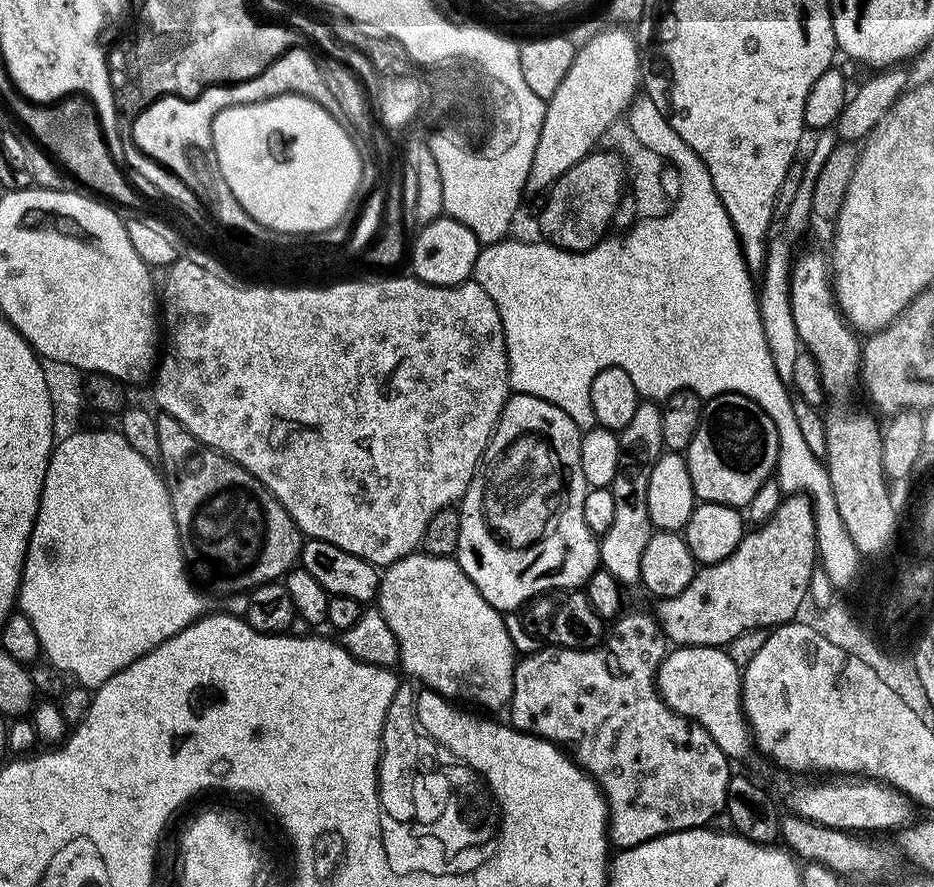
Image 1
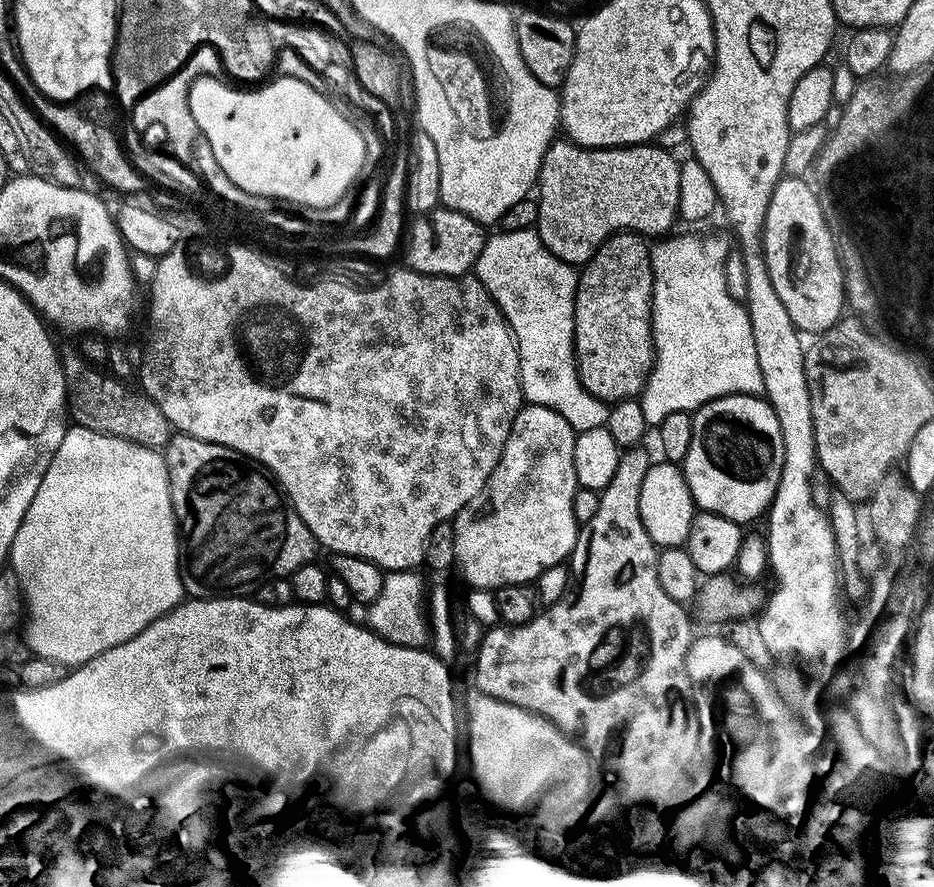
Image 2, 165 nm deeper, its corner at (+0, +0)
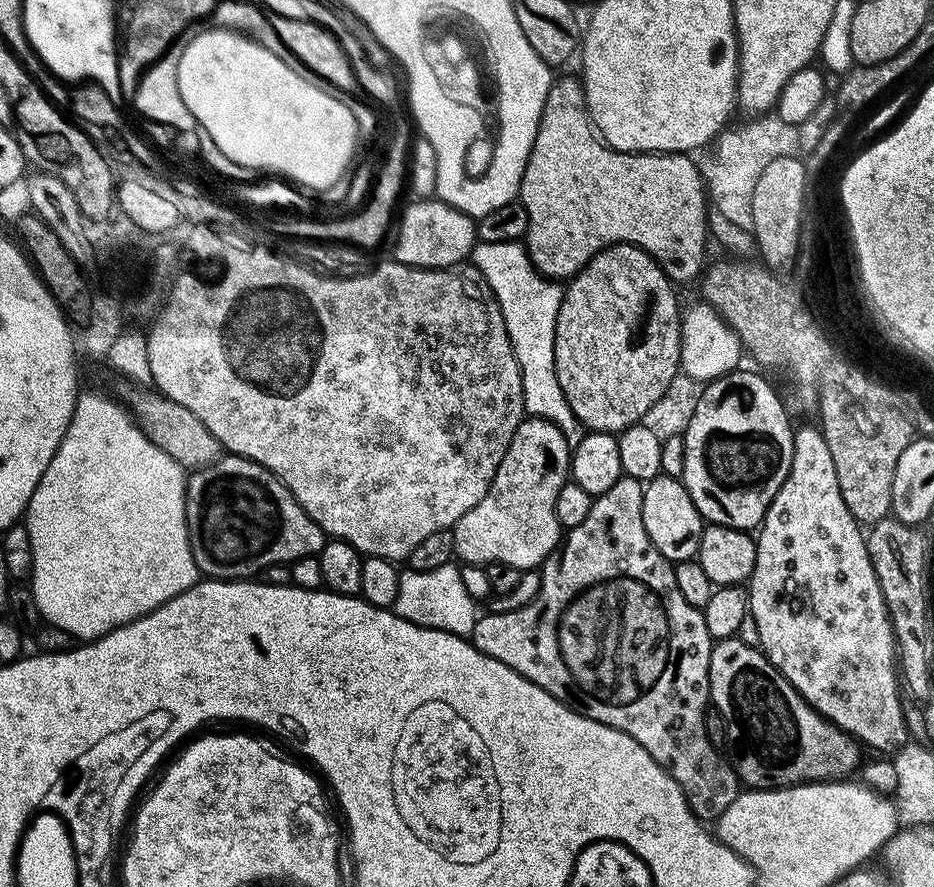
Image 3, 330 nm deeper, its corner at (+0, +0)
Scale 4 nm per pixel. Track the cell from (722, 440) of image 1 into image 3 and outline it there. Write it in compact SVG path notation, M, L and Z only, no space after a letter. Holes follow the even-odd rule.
M733 370L719 376L703 389L694 416L683 432L686 466L682 483L705 521L724 524L728 528L752 530L764 523L770 502L774 502L782 482L786 482L790 474L794 424L788 421L788 412L779 394L758 373L740 371Z

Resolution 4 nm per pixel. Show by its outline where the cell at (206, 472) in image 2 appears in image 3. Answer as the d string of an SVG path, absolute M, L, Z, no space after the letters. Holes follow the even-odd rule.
M222 454L213 464L207 464L206 466L195 469L195 471L187 477L184 485L184 493L186 494L186 522L188 523L190 550L194 554L194 562L200 567L201 573L203 573L205 577L214 580L256 578L259 577L261 573L263 573L264 568L268 566L274 566L275 564L291 565L293 560L301 560L304 556L320 555L320 551L326 539L323 530L309 518L306 514L306 510L302 510L302 506L296 501L294 494L290 494L290 490L275 474L270 470L266 470L266 466L249 460L246 456Z

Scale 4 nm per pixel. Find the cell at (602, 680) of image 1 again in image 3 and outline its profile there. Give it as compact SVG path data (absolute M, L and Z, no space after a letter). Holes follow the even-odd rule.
M621 475L610 490L603 492L601 496L595 497L592 501L592 509L582 521L582 526L574 526L567 529L562 543L556 551L544 561L540 572L541 588L538 594L528 605L517 608L509 607L509 612L492 612L489 616L481 615L477 619L474 630L470 637L472 645L482 654L510 666L522 678L534 682L546 694L550 694L555 700L561 700L563 704L577 712L579 716L590 718L599 724L610 726L614 730L622 730L622 734L630 734L634 742L638 742L678 782L678 786L684 791L684 796L688 800L688 805L696 813L698 819L705 822L715 821L734 802L734 798L742 791L741 781L734 771L733 765L723 760L721 749L715 748L708 741L706 726L704 725L704 711L710 705L710 693L708 691L708 675L710 674L710 654L714 643L712 635L706 630L704 613L701 609L690 606L686 598L678 591L678 582L674 582L674 564L665 558L650 542L650 534L646 534L646 526L642 522L642 498L644 497L644 484L639 480Z

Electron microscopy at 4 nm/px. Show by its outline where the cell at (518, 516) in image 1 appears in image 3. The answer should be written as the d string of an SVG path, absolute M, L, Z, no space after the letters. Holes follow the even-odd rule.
M526 418L514 430L506 458L498 466L490 482L490 490L474 510L462 514L462 518L451 529L456 547L456 556L465 565L487 566L506 562L506 566L518 566L520 569L539 569L544 561L556 551L562 540L562 529L558 514L554 514L554 502L558 502L558 490L570 480L570 445L568 439L545 420Z

